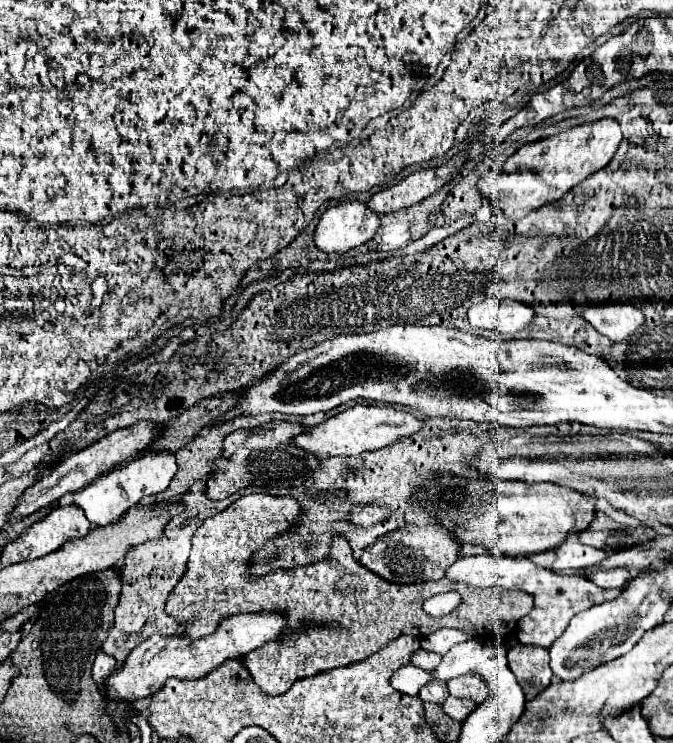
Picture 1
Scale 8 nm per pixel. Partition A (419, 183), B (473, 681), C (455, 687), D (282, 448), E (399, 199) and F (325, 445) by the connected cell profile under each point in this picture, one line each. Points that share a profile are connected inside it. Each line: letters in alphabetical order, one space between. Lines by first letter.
A E
B C
D
F

